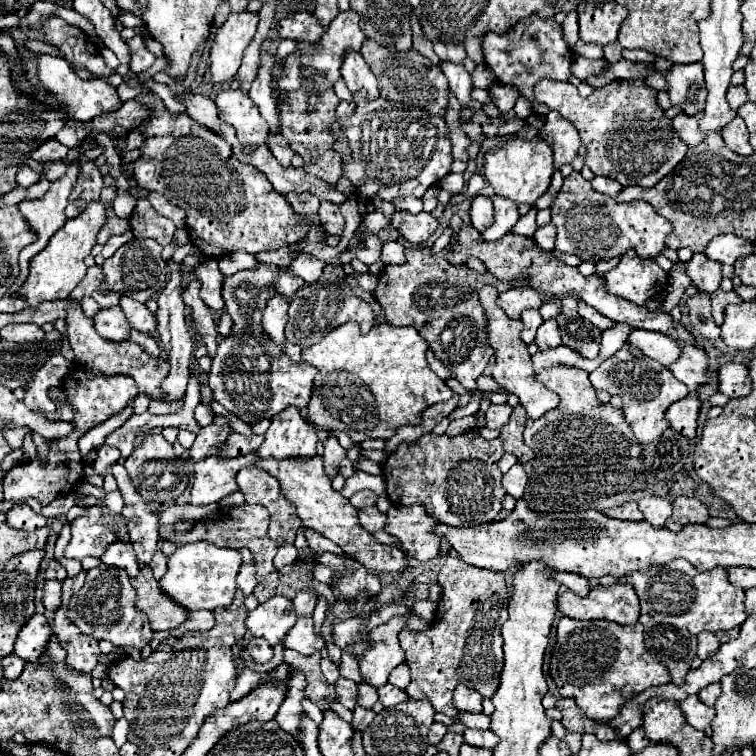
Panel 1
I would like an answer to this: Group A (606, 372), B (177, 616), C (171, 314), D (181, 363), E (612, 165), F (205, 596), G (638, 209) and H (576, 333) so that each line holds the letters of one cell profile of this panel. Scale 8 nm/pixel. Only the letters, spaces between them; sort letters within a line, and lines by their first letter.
A
B
C D
E
F
G
H

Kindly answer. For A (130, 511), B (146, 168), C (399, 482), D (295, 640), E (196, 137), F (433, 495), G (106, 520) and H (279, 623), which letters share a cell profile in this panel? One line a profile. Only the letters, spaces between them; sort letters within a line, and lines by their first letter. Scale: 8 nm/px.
A
B E
C F
D
G
H

